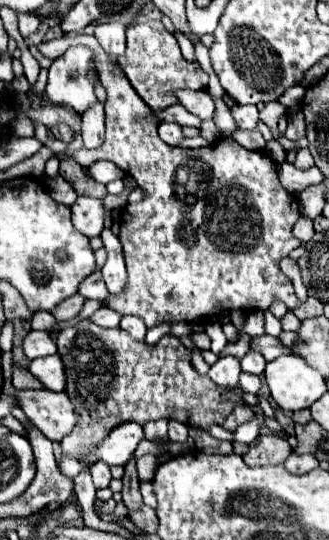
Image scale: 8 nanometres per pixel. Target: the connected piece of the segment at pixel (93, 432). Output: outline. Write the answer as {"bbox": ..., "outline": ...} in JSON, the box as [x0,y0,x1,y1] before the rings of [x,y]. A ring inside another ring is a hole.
{"bbox":[58,319,242,457],"outline":[[[84,319],[76,323],[74,327],[62,329],[58,333],[58,353],[62,355],[64,367],[66,367],[66,393],[78,413],[82,413],[82,419],[78,427],[70,435],[62,439],[62,451],[70,457],[80,457],[86,447],[100,443],[110,429],[124,421],[136,421],[144,425],[146,421],[156,421],[160,417],[180,421],[188,427],[208,427],[212,423],[222,423],[236,403],[242,401],[242,389],[238,391],[224,391],[222,387],[216,387],[210,377],[198,375],[188,359],[188,349],[180,343],[176,337],[162,337],[156,347],[148,349],[144,341],[134,341],[126,331],[120,327],[116,329],[104,329],[92,323],[90,319]]]}

